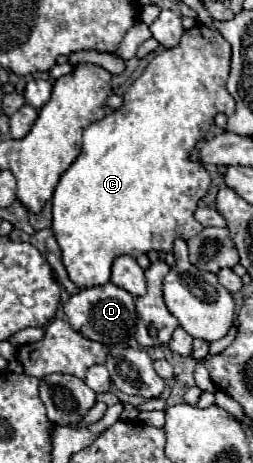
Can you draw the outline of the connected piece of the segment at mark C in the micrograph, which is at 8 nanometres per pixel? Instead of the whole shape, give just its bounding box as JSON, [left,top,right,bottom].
[53,23,235,287]

